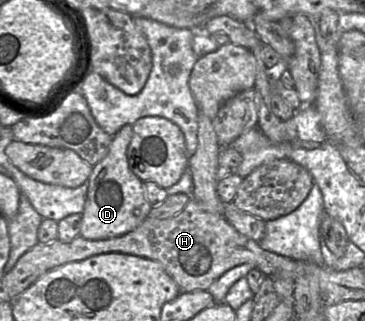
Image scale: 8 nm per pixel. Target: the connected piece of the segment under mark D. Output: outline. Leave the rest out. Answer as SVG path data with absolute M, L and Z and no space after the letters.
M132 125L123 126L113 136L107 155L93 166L87 181L88 194L79 235L87 240L106 240L125 235L140 226L153 208L146 198L144 183L129 167L127 149L132 136Z

